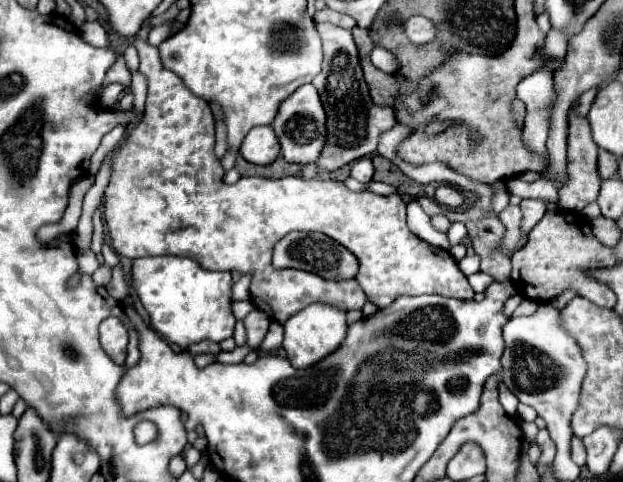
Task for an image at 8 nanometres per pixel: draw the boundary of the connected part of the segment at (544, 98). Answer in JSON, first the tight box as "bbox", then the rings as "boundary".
{"bbox":[518,68,554,158],"boundary":[[[548,68],[538,70],[530,78],[524,78],[518,84],[518,98],[526,104],[526,120],[524,120],[524,140],[526,146],[534,154],[542,154],[548,158],[546,138],[548,138],[548,116],[554,96],[553,74]]]}

